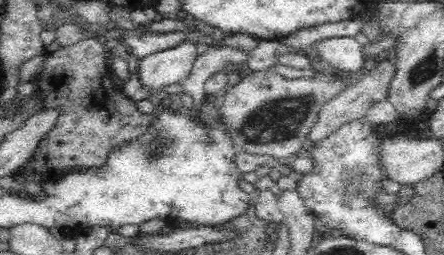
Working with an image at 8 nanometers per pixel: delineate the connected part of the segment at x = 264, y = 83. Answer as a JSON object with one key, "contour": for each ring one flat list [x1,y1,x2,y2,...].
{"contour":[[273,69,251,72,233,88,220,94,217,112,227,123,238,151,268,155,282,161,297,156,301,148,309,145,309,132,323,105,350,84,331,73,288,79]]}

